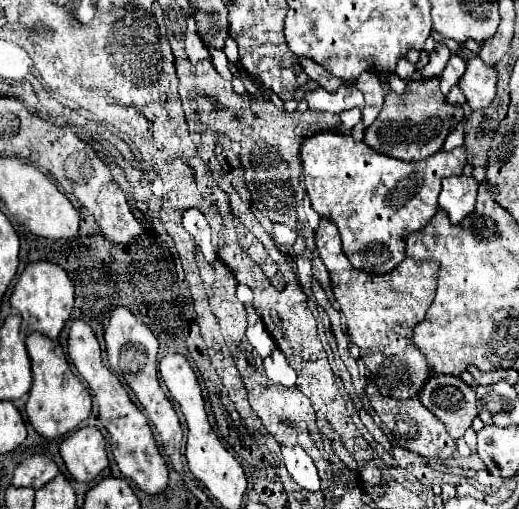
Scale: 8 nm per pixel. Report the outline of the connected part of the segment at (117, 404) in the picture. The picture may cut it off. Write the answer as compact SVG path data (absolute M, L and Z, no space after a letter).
M76 319L70 325L70 333L68 333L68 355L74 363L74 367L78 369L78 373L84 377L84 381L88 383L88 387L92 389L92 395L98 401L98 409L100 409L100 423L108 429L110 435L110 447L112 447L112 455L116 459L116 465L120 469L120 473L134 481L134 485L148 493L160 493L166 483L168 483L168 467L166 461L162 459L156 439L148 427L148 419L140 413L140 409L130 401L126 389L122 387L122 383L118 381L118 377L104 367L102 357L100 357L100 345L98 339L94 337L92 329L88 323Z

